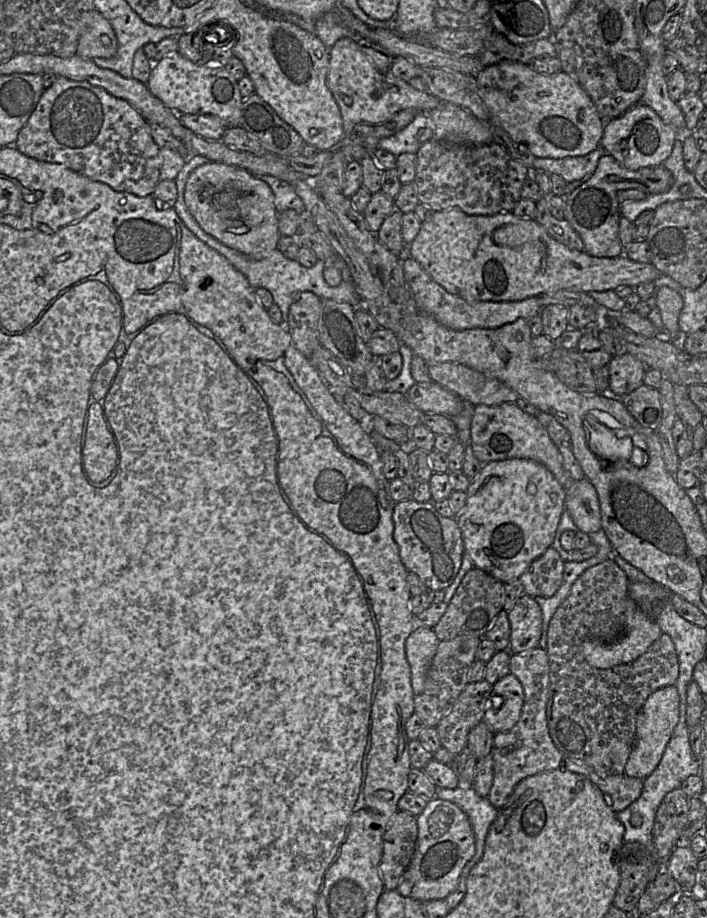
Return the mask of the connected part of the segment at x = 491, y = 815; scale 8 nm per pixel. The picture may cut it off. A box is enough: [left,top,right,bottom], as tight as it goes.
[436,787,499,880]

